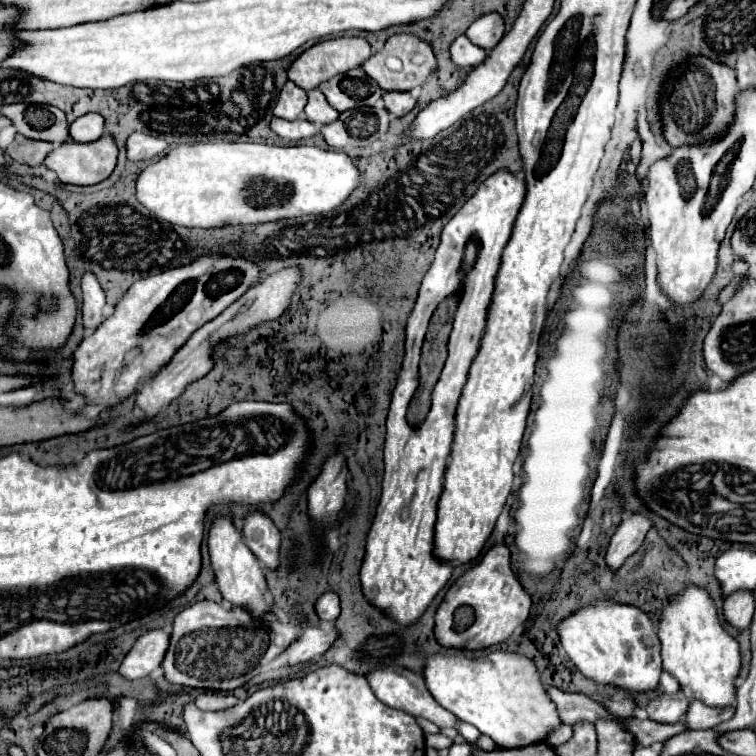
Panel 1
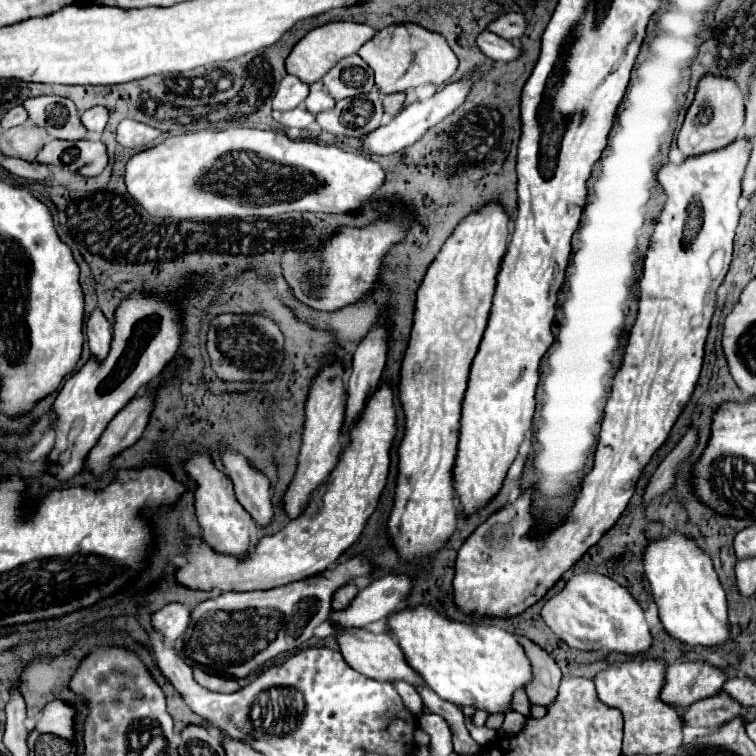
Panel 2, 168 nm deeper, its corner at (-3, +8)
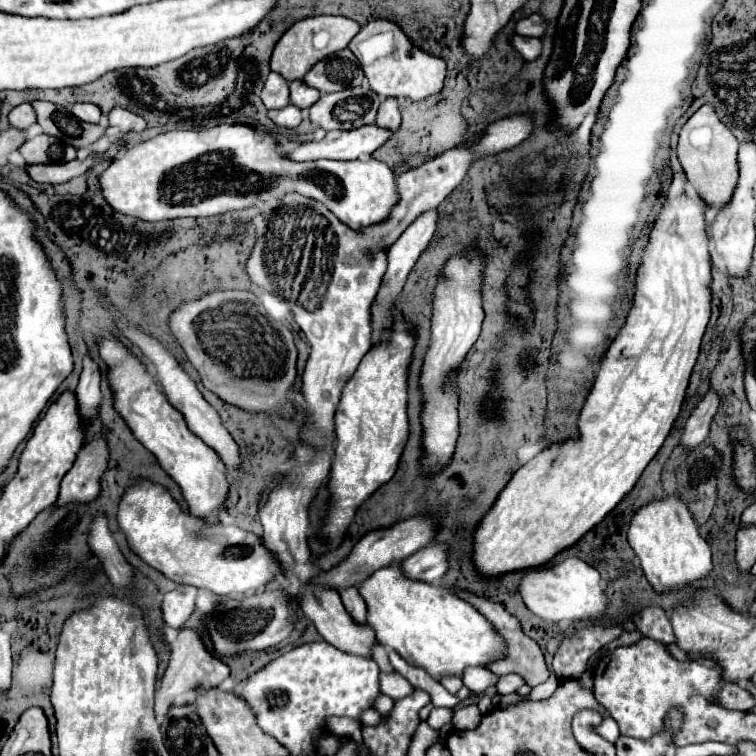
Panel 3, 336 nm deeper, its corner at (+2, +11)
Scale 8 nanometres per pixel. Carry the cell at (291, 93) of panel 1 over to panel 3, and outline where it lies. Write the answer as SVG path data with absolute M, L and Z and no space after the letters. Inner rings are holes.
M271 72L267 76L267 82L263 86L261 92L261 100L265 104L265 108L283 108L289 104L289 82L279 76L277 72Z

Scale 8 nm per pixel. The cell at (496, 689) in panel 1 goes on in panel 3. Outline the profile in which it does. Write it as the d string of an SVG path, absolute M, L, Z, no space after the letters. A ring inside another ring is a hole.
M393 562L385 568L375 570L371 576L367 576L363 582L357 584L361 596L367 604L367 624L375 628L375 636L383 646L393 648L397 654L401 654L407 662L425 668L431 676L437 680L443 678L443 674L463 674L465 666L485 666L493 660L503 658L505 642L497 634L497 630L491 626L489 620L485 620L469 602L455 596L443 586L433 586L423 580L407 578L401 570L401 562Z

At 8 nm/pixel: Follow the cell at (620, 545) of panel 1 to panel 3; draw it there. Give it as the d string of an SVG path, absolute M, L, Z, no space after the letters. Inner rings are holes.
M709 388L707 394L697 404L697 408L691 412L685 430L681 434L681 446L687 448L687 452L693 452L701 442L705 442L711 420L717 410L719 410L719 396L715 394L713 388Z

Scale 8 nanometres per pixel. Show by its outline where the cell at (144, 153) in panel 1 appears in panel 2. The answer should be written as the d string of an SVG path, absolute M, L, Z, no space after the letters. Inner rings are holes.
M124 119L124 123L118 125L116 131L116 141L126 147L126 149L134 149L134 151L144 151L148 149L162 133L158 129L152 129L144 123L132 121L132 119Z

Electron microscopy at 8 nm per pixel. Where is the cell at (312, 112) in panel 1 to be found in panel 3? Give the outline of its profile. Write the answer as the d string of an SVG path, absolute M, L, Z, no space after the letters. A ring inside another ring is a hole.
M303 80L291 82L291 84L289 84L289 90L291 90L289 102L295 104L297 108L301 108L301 110L305 110L305 108L309 108L311 104L315 104L315 100L319 100L319 96L321 96L319 90L309 88Z

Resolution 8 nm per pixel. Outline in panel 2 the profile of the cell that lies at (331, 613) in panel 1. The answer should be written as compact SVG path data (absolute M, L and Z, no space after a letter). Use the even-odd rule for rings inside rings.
M346 583L346 587L340 587L334 595L332 595L332 609L344 609L346 605L350 605L350 601L356 597L358 593L358 587L356 583Z

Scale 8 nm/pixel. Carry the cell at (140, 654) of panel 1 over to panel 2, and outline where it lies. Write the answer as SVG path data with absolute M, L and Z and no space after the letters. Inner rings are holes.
M170 603L152 615L152 627L164 635L166 643L176 645L190 621L190 609L180 603Z

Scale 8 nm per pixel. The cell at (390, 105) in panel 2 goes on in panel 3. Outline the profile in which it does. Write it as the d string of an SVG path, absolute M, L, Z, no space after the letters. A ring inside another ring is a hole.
M387 98L387 100L381 104L381 108L379 108L379 112L377 112L375 124L377 124L379 128L387 128L387 130L391 130L391 132L397 132L397 130L399 130L399 126L401 126L401 114L399 114L397 100L395 100L395 98Z

